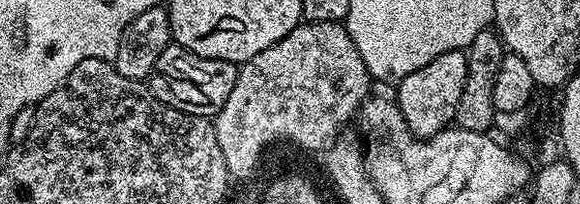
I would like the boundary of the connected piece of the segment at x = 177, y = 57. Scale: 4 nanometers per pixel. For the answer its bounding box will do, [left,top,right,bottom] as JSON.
[149,45,239,117]

